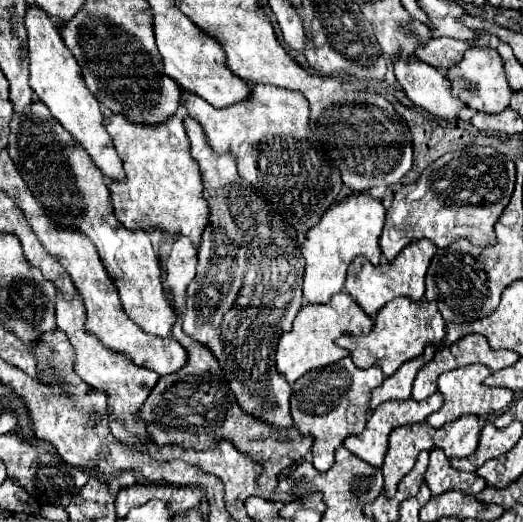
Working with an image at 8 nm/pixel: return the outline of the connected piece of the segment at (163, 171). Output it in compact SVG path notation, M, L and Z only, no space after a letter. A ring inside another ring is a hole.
M180 106L178 112L158 128L136 126L122 116L110 116L106 130L114 140L116 152L124 162L126 180L110 182L116 218L130 230L160 230L168 238L186 236L198 250L204 228L208 226L210 206L202 196L202 174L198 164L190 156L190 140L186 136L182 116L186 110Z

